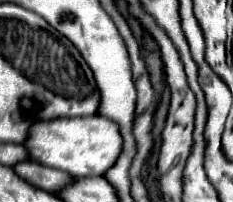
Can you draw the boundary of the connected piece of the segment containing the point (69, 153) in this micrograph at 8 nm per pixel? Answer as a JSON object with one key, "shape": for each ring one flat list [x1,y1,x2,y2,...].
{"shape":[[102,115,58,117,54,121,34,121,34,125,30,125,26,145,34,145,34,149,26,149,30,161,38,161,40,165,52,169,62,169,72,177,90,177,104,175,114,165,122,149,122,137,118,125]]}

